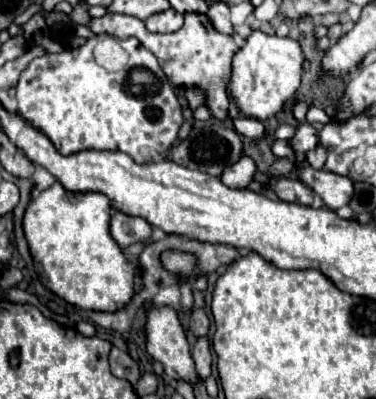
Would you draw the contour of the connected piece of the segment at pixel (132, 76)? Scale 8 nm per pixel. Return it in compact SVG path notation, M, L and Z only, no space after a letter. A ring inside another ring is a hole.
M90 38L84 46L64 50L60 54L44 54L30 62L30 66L22 72L20 82L16 86L16 100L20 116L46 134L56 150L64 156L76 154L80 150L118 150L132 156L134 162L146 164L152 162L156 154L168 152L178 138L178 130L184 124L182 106L176 100L176 94L162 72L156 56L148 52L136 38L128 38L120 42L120 46L128 52L130 60L126 70L108 72L94 62L94 46L98 38Z

